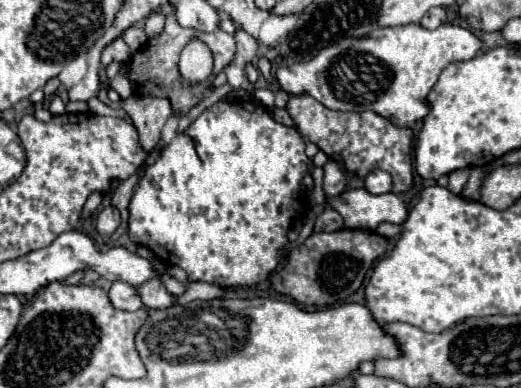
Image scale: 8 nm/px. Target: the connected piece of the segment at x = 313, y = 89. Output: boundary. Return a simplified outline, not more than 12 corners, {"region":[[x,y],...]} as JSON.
{"region":[[456,24],[376,28],[278,68],[288,94],[374,110],[428,116],[452,62],[476,58]]}

